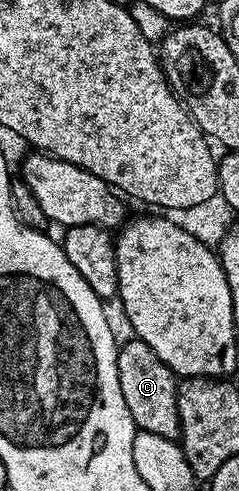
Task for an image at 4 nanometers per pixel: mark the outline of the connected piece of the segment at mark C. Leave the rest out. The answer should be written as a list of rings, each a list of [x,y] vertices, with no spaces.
[[[132,336],[129,342],[119,347],[116,352],[118,372],[122,384],[122,400],[126,400],[126,408],[130,408],[130,416],[134,420],[137,431],[157,433],[158,436],[179,439],[180,421],[178,420],[178,404],[176,403],[177,375],[171,368],[162,364],[158,356],[142,339]]]

